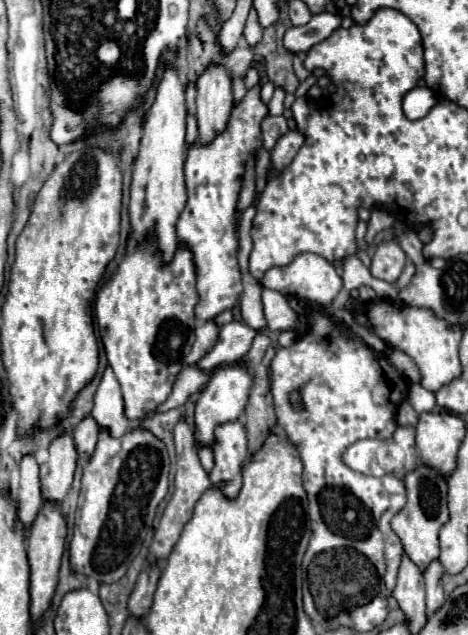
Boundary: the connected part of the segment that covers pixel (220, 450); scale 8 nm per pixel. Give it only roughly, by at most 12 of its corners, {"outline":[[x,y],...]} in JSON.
{"outline":[[244,425],[216,429],[210,481],[228,499],[240,493],[248,459]]}

